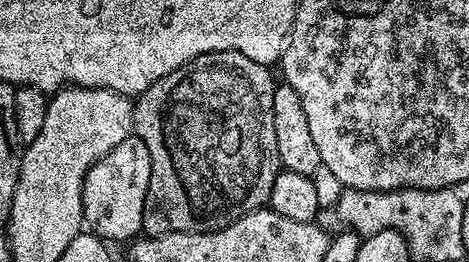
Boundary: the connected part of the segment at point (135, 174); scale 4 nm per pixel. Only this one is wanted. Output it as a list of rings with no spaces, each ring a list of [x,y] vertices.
[[[135,134],[127,136],[121,144],[114,146],[114,150],[110,150],[110,154],[106,154],[101,160],[96,161],[84,175],[82,202],[87,227],[108,242],[128,239],[131,241],[133,238],[139,237],[144,226],[144,203],[149,186],[150,150],[146,150],[146,142],[142,142]]]

